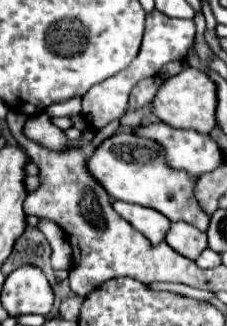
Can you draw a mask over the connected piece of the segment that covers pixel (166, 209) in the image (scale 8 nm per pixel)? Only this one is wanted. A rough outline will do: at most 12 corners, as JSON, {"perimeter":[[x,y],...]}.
{"perimeter":[[114,134],[88,156],[112,200],[206,232],[194,178],[160,144]]}

